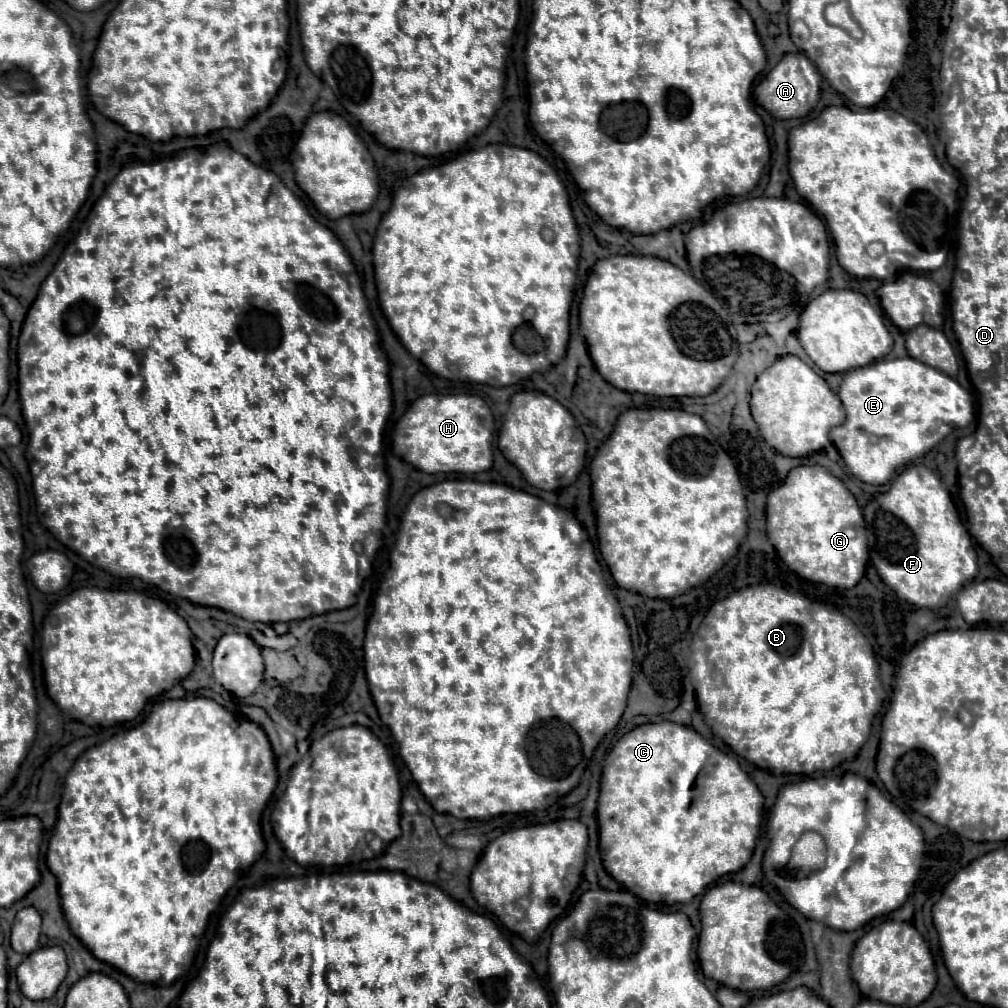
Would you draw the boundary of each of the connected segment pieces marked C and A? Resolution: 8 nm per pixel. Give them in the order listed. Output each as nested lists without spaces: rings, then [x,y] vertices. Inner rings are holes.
[[[662,721],[662,723],[646,723],[640,725],[636,729],[632,729],[630,733],[626,733],[616,745],[614,749],[608,753],[606,757],[606,765],[604,765],[604,773],[602,773],[602,781],[600,781],[600,797],[598,797],[598,823],[600,823],[600,855],[602,855],[602,863],[606,867],[606,871],[618,881],[622,883],[628,891],[632,891],[634,895],[638,895],[640,899],[648,901],[648,903],[666,903],[666,905],[674,905],[674,903],[688,903],[692,901],[696,895],[704,893],[706,887],[717,881],[726,873],[736,873],[740,871],[752,857],[754,845],[756,845],[756,837],[761,829],[761,819],[763,812],[763,796],[753,779],[738,765],[736,759],[714,747],[709,740],[676,723],[670,721]]]
[[[788,53],[782,61],[754,87],[754,99],[770,111],[776,119],[796,119],[810,111],[808,105],[810,85],[798,67],[798,55]]]

